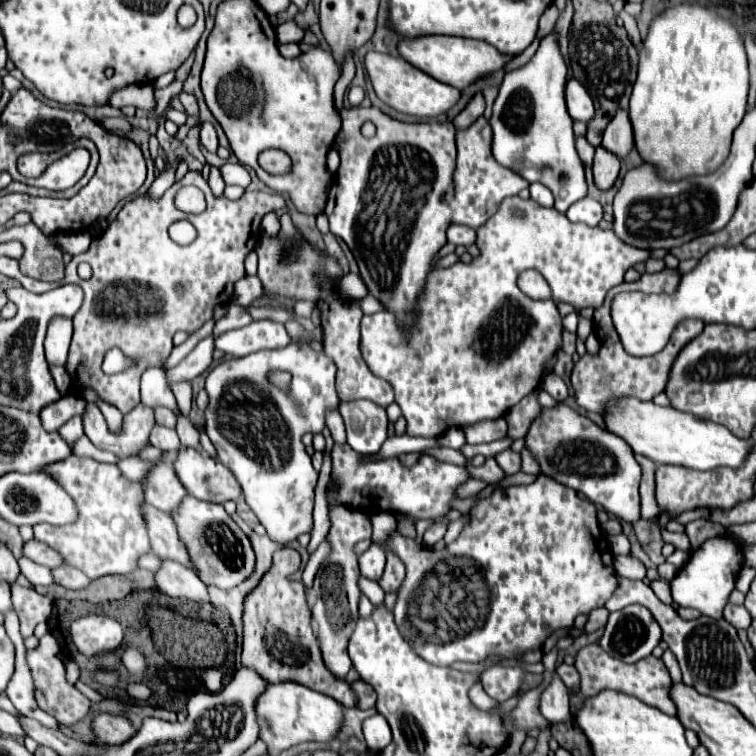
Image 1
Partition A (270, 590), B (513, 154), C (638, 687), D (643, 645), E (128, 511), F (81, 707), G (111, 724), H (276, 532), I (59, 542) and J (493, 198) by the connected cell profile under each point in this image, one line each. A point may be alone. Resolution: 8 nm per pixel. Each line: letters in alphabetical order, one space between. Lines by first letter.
A
B
C
D
E I
F
G
H
J

